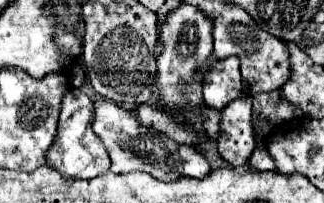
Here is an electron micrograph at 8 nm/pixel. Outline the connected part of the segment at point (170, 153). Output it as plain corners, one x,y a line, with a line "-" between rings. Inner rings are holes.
99,99
95,101
95,121
93,121
95,135
105,143
109,157
111,157
111,171
131,171
141,169
149,175
153,175
159,181
175,181
179,177
195,177
203,179
211,173
211,167
207,159
191,149
177,145
163,133
155,131
153,127
141,127
135,119
133,111
125,111
121,107
115,107
115,103

